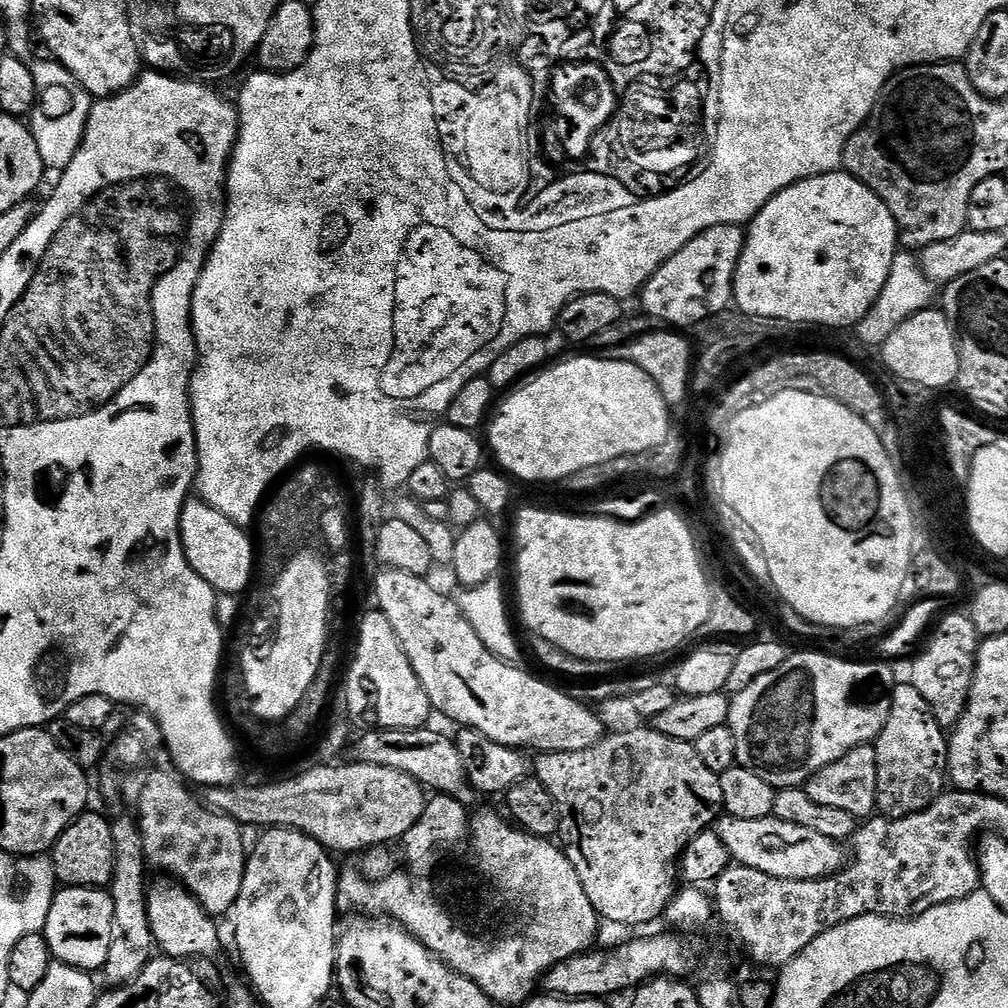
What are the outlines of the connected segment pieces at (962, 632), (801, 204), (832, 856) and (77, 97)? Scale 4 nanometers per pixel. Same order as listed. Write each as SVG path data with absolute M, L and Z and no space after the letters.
M967 611L956 612L945 624L939 624L931 629L928 645L917 654L912 664L910 683L918 694L922 694L922 698L928 700L935 696L942 700L947 696L967 697L976 673L976 652L980 649L982 638Z
M837 170L814 178L799 180L798 183L791 184L789 188L782 190L770 202L766 202L766 206L747 225L744 249L736 267L735 307L751 316L774 318L781 322L789 320L792 324L821 324L824 328L849 327L848 329L851 329L868 313L870 306L878 298L878 294L882 294L882 286L886 286L886 278L890 278L890 266L894 262L897 251L896 223L890 210L886 210L882 198L878 198L878 194L874 194L874 190L867 188L858 178L854 178L846 171Z
M724 814L717 819L714 827L735 863L750 870L762 870L762 874L770 874L770 878L821 880L823 876L839 872L846 863L846 848L841 841L826 838L826 834L818 834L794 822L782 822L774 815L738 818Z
M54 58L33 59L30 67L36 87L36 104L30 113L34 142L38 142L38 154L42 154L45 169L52 171L53 168L56 174L60 174L70 166L70 162L74 162L74 154L78 154L94 98L76 81L74 74L70 74L70 70L63 68Z

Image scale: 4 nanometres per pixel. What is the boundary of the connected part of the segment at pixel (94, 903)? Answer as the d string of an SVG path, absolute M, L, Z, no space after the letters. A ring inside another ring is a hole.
M61 887L52 899L50 914L46 918L46 926L42 935L50 946L53 957L59 963L80 968L83 972L99 973L106 962L106 954L110 954L110 938L114 930L114 902L111 891L102 888L69 888Z

